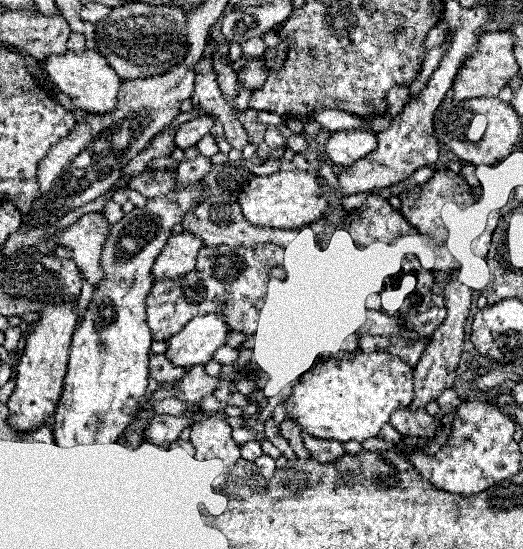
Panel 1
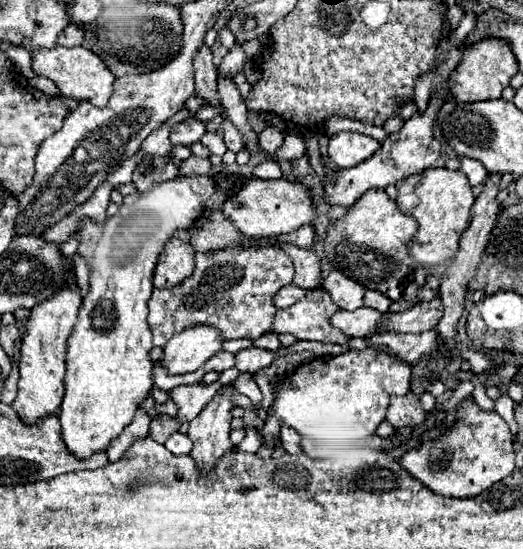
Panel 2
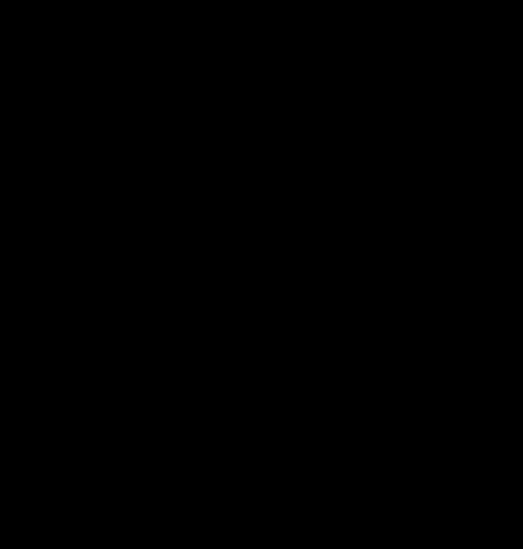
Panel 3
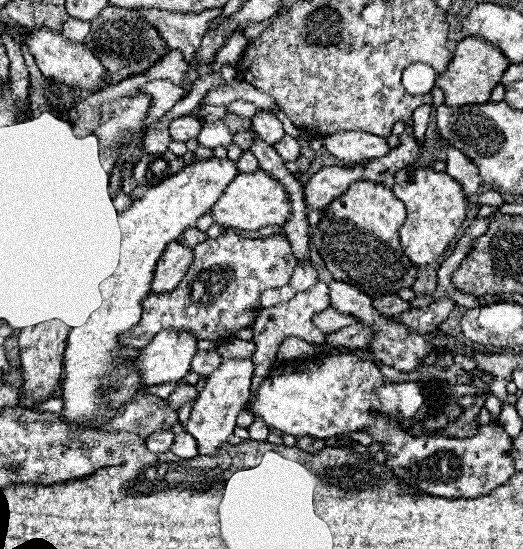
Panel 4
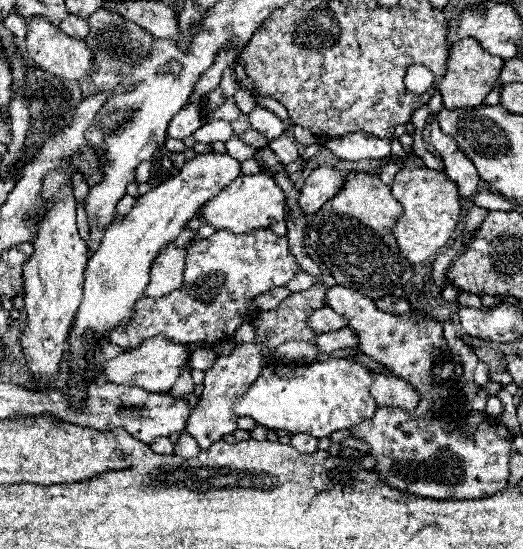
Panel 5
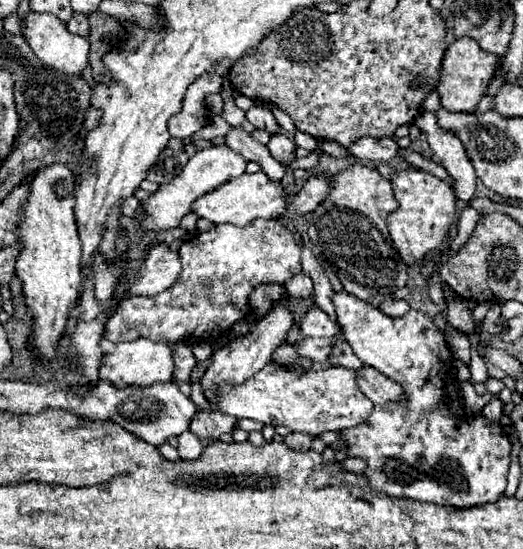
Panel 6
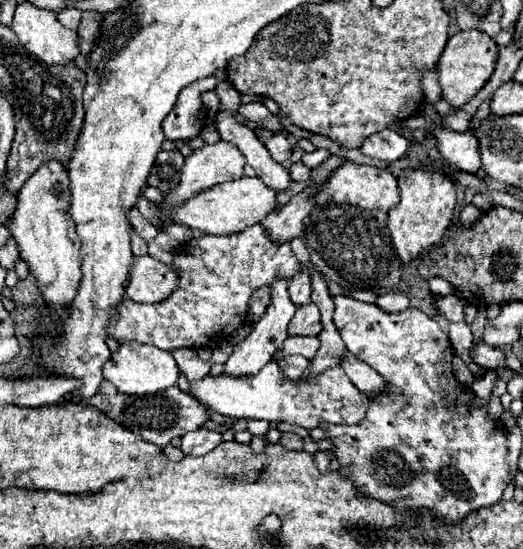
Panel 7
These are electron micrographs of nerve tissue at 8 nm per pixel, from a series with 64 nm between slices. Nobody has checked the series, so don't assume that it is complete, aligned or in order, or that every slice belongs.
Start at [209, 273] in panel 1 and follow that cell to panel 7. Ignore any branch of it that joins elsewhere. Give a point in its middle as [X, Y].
[217, 275]

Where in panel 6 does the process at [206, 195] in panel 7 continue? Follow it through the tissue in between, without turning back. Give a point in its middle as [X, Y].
[253, 196]

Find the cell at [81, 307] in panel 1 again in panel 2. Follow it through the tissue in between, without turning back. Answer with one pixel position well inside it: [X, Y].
[83, 271]

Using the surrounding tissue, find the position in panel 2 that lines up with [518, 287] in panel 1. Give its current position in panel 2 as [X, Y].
[517, 281]

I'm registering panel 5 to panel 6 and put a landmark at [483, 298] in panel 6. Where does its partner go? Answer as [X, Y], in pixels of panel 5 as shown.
[489, 295]

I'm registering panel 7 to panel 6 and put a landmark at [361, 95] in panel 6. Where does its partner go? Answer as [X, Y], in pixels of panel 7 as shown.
[363, 87]

